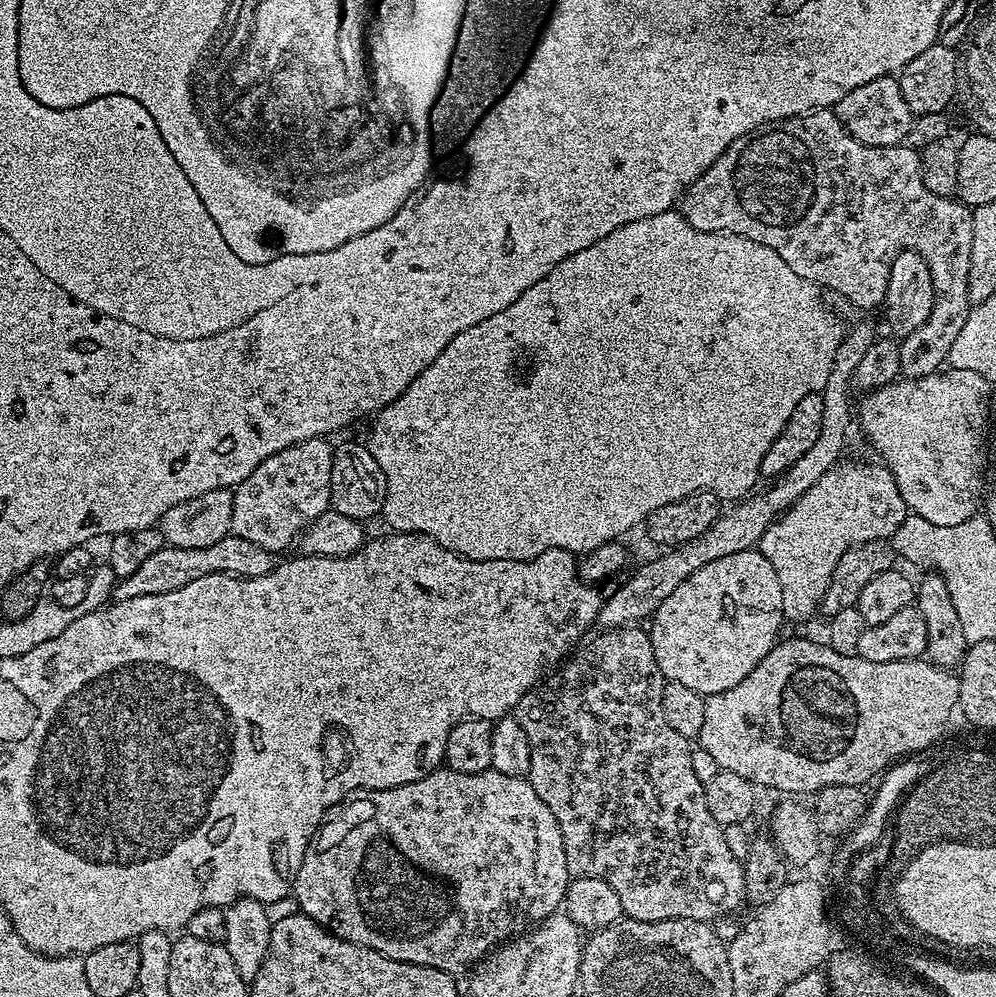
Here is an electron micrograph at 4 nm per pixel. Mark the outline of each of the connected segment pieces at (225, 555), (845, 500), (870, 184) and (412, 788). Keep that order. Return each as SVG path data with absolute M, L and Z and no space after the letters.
M231 534L222 538L222 542L214 542L214 546L202 546L198 550L166 546L158 550L158 554L146 558L134 574L117 579L112 600L117 602L146 594L170 594L170 590L182 590L182 586L194 582L194 578L206 578L206 574L215 572L231 572L233 576L261 576L272 571L277 563L277 553L268 552L262 546L254 546L254 542L246 542L246 538Z
M876 464L832 468L771 523L761 537L759 551L769 562L776 560L772 571L780 570L774 574L775 579L784 576L784 583L778 586L779 591L788 588L788 600L792 600L792 608L796 608L796 612L821 607L821 600L831 586L831 576L845 551L872 540L887 541L896 533L896 528L904 524L906 509L892 473Z
M821 110L810 112L807 116L797 116L779 126L769 127L761 130L745 139L737 140L724 151L723 156L719 156L709 167L712 176L700 184L700 192L696 192L696 200L692 200L692 208L682 208L682 216L692 216L688 223L694 226L694 230L699 232L719 232L730 236L742 236L746 240L753 240L756 244L765 249L773 248L780 252L780 256L796 272L804 272L808 280L813 280L820 288L829 288L832 292L837 292L840 296L845 296L856 308L872 308L877 303L881 303L882 296L878 289L882 284L882 268L880 263L887 261L889 257L905 250L910 252L928 252L932 256L932 267L936 268L936 275L932 280L940 280L940 287L945 292L956 292L956 288L968 287L968 266L971 258L971 230L972 212L959 199L946 196L935 196L922 182L919 171L914 170L914 152L905 146L895 148L875 148L859 144L853 136L848 135L848 131L840 125L840 119L836 117L835 111Z
M441 766L435 772L426 774L426 778L418 778L418 782L410 782L397 788L372 790L359 798L349 799L343 808L344 812L337 811L331 818L325 819L312 843L308 845L304 861L294 881L294 895L300 903L300 912L303 915L309 916L314 922L318 922L346 942L373 948L383 956L407 964L437 968L456 974L459 973L459 968L471 969L497 946L525 935L533 926L544 923L549 916L557 915L559 908L556 907L559 904L561 907L565 903L570 875L568 876L568 852L564 849L564 829L556 821L552 807L536 792L531 779L502 774L495 770L458 773L449 766Z

